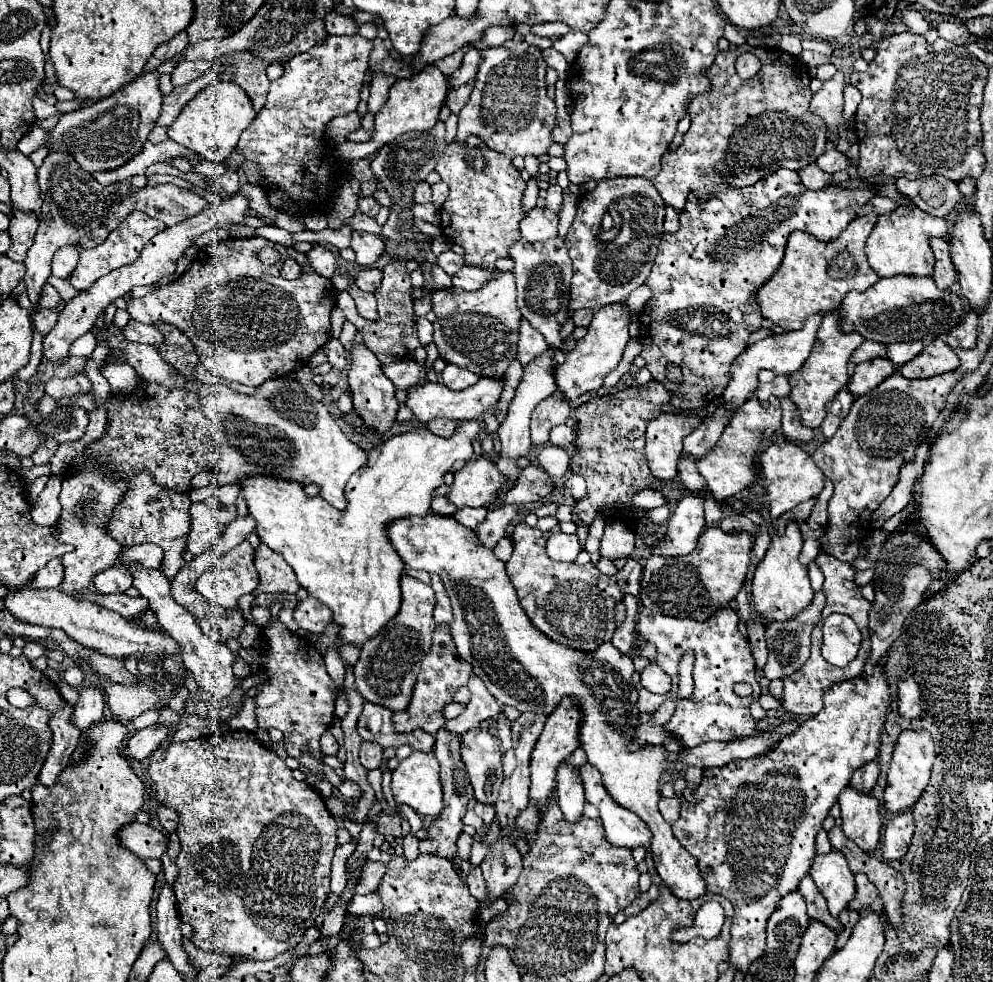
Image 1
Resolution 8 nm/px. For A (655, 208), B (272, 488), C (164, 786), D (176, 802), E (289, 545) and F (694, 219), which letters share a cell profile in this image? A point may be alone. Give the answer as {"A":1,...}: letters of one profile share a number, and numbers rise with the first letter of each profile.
{"A":1,"B":2,"C":3,"D":3,"E":2,"F":4}

